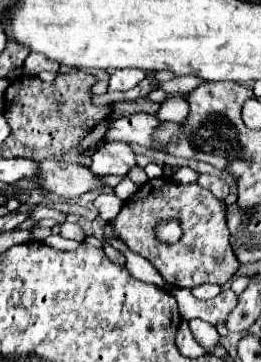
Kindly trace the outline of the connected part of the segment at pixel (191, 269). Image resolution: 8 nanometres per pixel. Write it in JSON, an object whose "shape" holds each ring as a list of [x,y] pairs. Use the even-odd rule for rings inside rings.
{"shape":[[[168,177],[146,181],[136,195],[124,201],[122,211],[116,215],[116,219],[104,225],[104,237],[116,237],[126,243],[130,251],[148,259],[166,283],[176,287],[190,289],[192,285],[200,283],[224,285],[234,277],[240,267],[228,243],[226,205],[214,199],[214,195],[208,189],[202,189],[198,183],[180,185],[170,181]],[[160,219],[180,219],[184,231],[180,243],[158,243],[158,239],[154,237],[154,225]]]}

